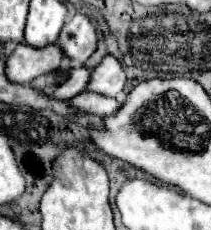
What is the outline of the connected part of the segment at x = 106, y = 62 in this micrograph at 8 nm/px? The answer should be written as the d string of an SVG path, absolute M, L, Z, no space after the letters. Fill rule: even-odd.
M105 56L103 62L93 70L91 76L91 84L89 84L89 92L101 92L105 96L119 96L123 92L127 84L127 76L125 70L121 66L121 62L113 56Z

